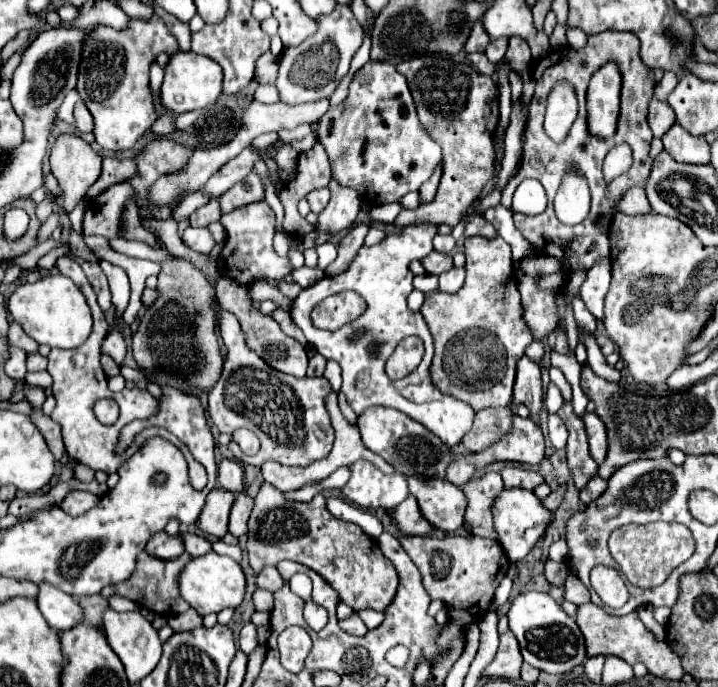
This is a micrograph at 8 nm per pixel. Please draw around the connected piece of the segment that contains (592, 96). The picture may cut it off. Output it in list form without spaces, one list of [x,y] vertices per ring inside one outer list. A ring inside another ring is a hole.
[[[604,64],[590,80],[588,88],[588,132],[600,140],[616,134],[620,110],[622,76],[616,64]]]

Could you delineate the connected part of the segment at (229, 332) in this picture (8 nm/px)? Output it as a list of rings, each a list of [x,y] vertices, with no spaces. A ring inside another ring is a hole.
[[[216,306],[220,320],[220,334],[228,348],[224,370],[216,386],[208,394],[208,414],[230,414],[230,434],[236,428],[250,428],[262,442],[256,456],[244,456],[234,452],[234,458],[242,464],[264,464],[266,460],[276,460],[288,466],[308,466],[314,460],[326,458],[335,441],[334,428],[330,426],[330,414],[326,410],[326,398],[332,392],[326,378],[294,378],[282,374],[256,356],[244,344],[244,332],[236,316]],[[230,392],[230,396],[224,396]]]

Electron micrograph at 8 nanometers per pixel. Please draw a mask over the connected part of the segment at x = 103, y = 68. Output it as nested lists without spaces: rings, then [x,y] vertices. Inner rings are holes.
[[[152,14],[150,20],[130,18],[126,30],[114,30],[110,26],[94,26],[90,30],[90,38],[86,38],[86,46],[82,48],[76,90],[94,116],[98,146],[110,152],[128,150],[150,130],[158,118],[150,90],[150,66],[160,52],[172,56],[178,50],[176,38],[156,14]]]

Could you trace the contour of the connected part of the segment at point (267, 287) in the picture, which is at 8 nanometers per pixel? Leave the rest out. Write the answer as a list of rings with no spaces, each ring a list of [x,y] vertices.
[[[264,280],[254,282],[254,284],[249,288],[249,295],[255,303],[271,300],[277,303],[277,305],[282,309],[284,309],[286,305],[292,305],[293,303],[279,291],[276,284]]]

